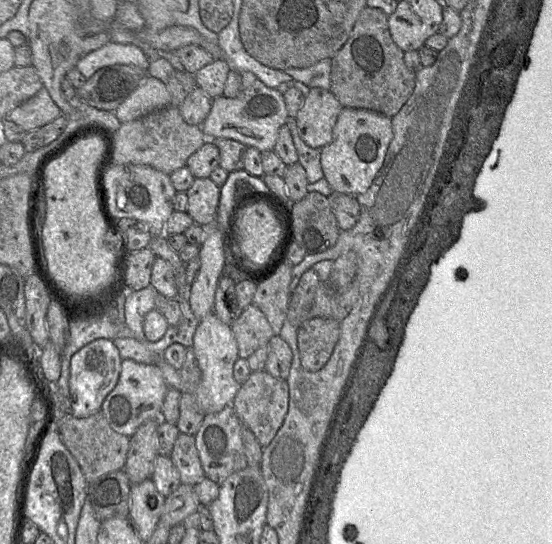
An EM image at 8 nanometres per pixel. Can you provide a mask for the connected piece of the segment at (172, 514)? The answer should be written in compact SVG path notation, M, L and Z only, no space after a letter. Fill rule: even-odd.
M181 484L176 491L166 497L160 517L162 524L173 527L198 511L201 507L194 485Z

